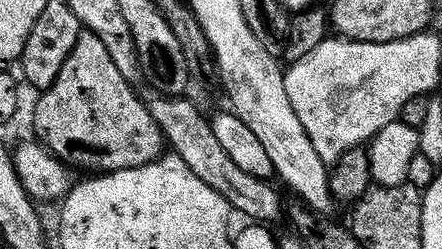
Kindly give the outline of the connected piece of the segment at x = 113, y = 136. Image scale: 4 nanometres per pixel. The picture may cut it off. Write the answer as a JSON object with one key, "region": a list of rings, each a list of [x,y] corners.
{"region":[[[83,31],[79,39],[75,39],[75,47],[71,47],[71,55],[55,75],[55,83],[51,87],[40,90],[37,106],[33,109],[33,129],[42,145],[53,156],[70,167],[78,165],[85,171],[112,171],[114,169],[130,169],[136,165],[145,165],[162,156],[163,136],[155,119],[148,113],[148,107],[141,101],[138,90],[129,80],[119,73],[114,60],[107,55],[99,36]]]}

